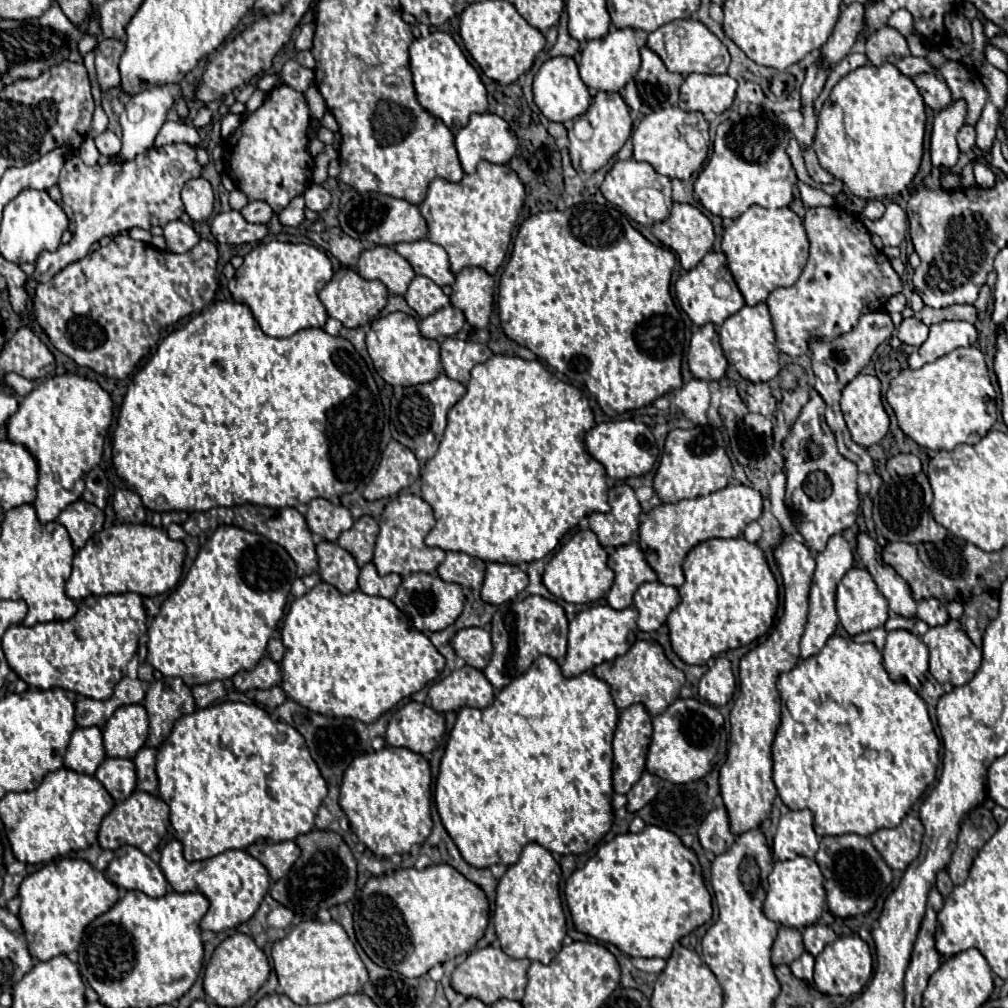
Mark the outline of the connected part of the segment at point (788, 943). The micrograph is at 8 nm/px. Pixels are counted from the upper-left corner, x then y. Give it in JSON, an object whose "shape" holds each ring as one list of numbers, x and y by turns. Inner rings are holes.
{"shape":[[780,927,778,937,772,947,772,963,782,965,782,963,792,963,804,953,804,943,802,943,802,933,798,929,790,927]]}

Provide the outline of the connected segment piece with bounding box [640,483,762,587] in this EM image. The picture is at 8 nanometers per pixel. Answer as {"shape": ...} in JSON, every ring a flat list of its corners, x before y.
{"shape":[[730,483,728,487,714,491,706,497,682,499,678,503,662,503,654,507,640,525,640,549,644,551,648,563,658,573,658,581,664,585,680,587,684,583,682,561,686,553,702,541,722,537,740,537,748,523,762,515,762,495,760,491,746,487,742,483]]}

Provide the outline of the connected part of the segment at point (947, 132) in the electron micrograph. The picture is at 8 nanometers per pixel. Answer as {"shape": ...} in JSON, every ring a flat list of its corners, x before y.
{"shape":[[958,99,936,113,930,147,932,165,944,165,948,169,956,165,960,155,960,149,956,145,956,133,964,125,964,115,966,115,964,99]]}

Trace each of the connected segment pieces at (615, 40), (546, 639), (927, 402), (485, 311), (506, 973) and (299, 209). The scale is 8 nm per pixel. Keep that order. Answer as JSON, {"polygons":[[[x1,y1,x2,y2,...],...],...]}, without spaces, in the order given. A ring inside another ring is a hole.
{"polygons":[[[610,29,608,35,604,35,600,39,586,41,582,45,582,51,580,51,580,77,590,89,596,89,596,91,622,91,624,85,636,75,638,67,640,67,640,51,638,51,638,43,636,43,636,37,634,37,634,29]],[[530,595,522,601,510,601,500,605,492,617,490,633,492,633,494,653,488,667,484,669,484,675,496,689,502,689,512,679,528,671,528,667,540,655,550,655,556,661,564,659,566,641,568,641,568,619,558,603,540,595]],[[960,347,954,349,952,353,926,363,920,369,902,369,896,379,892,379,890,389,886,393,888,403,892,405,900,429,912,437,918,445,928,447,932,451,942,451,942,449,954,449,960,443,978,443,996,423,996,403,994,403,996,391,990,383,988,369,984,363,984,355,976,347]],[[464,267,456,275,450,303,464,311,466,321,472,327,482,329,488,325,488,317,492,313,492,299,494,279,482,267]],[[484,947,484,949,476,949,472,951,466,961,462,961,454,973,452,973,452,987,462,993,464,997,476,997,480,1001,484,1001,486,1005,492,1005,494,1001,498,1001,500,997,508,997,514,1001,520,1001,524,997,524,987,526,987,526,971,530,967,528,959,514,959,510,955,506,955,500,947]],[[296,195,292,199,292,203,288,203,288,207,280,213,280,223,282,225,290,225,296,227,304,221,304,197]]]}

